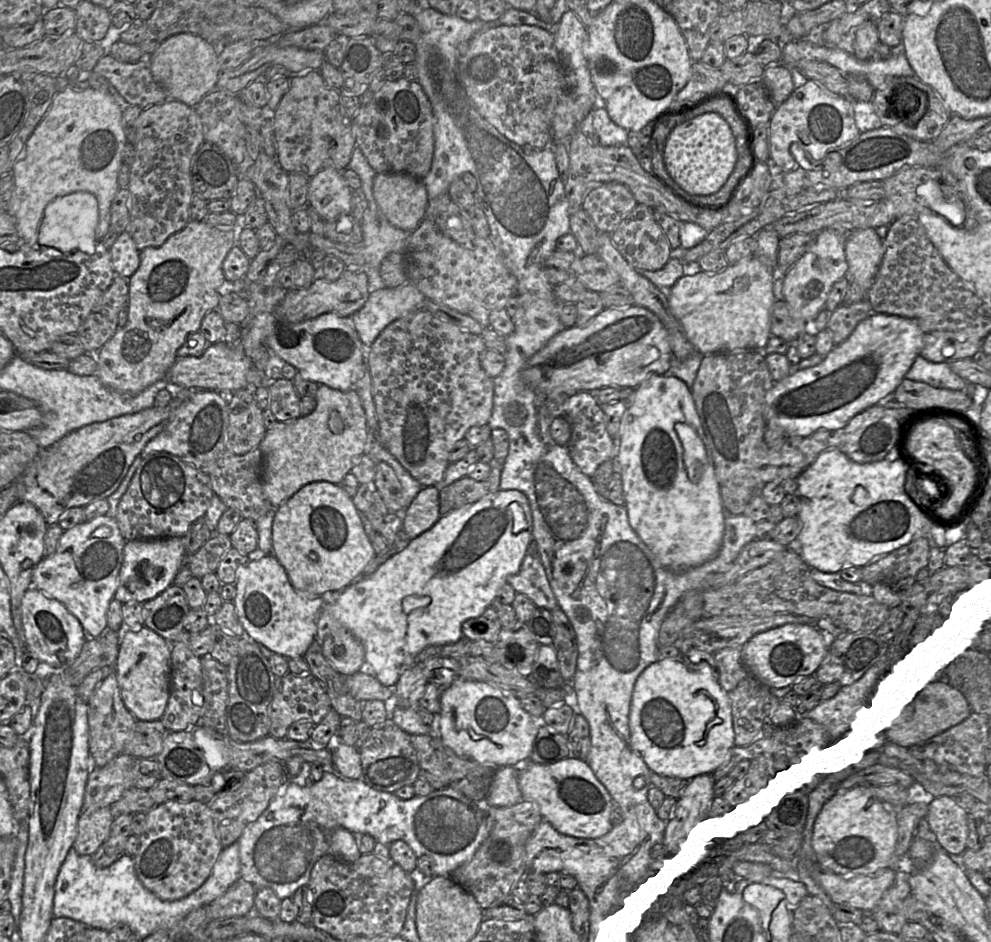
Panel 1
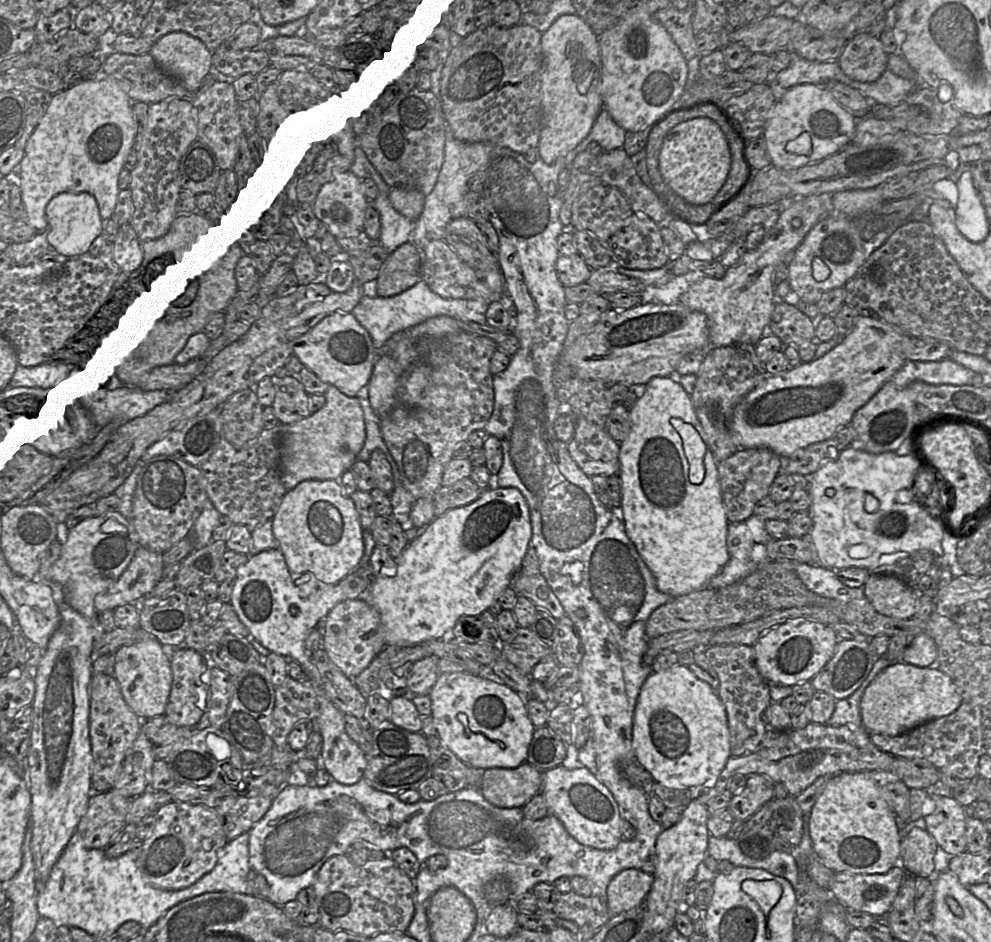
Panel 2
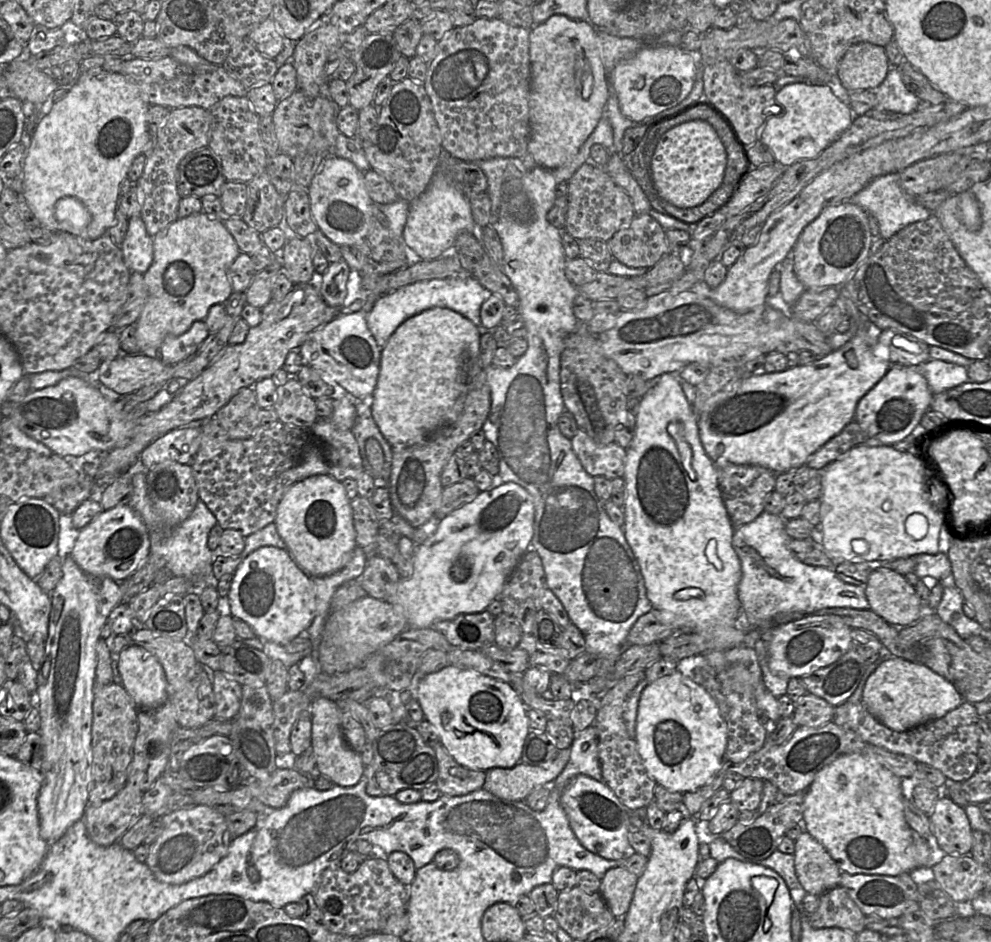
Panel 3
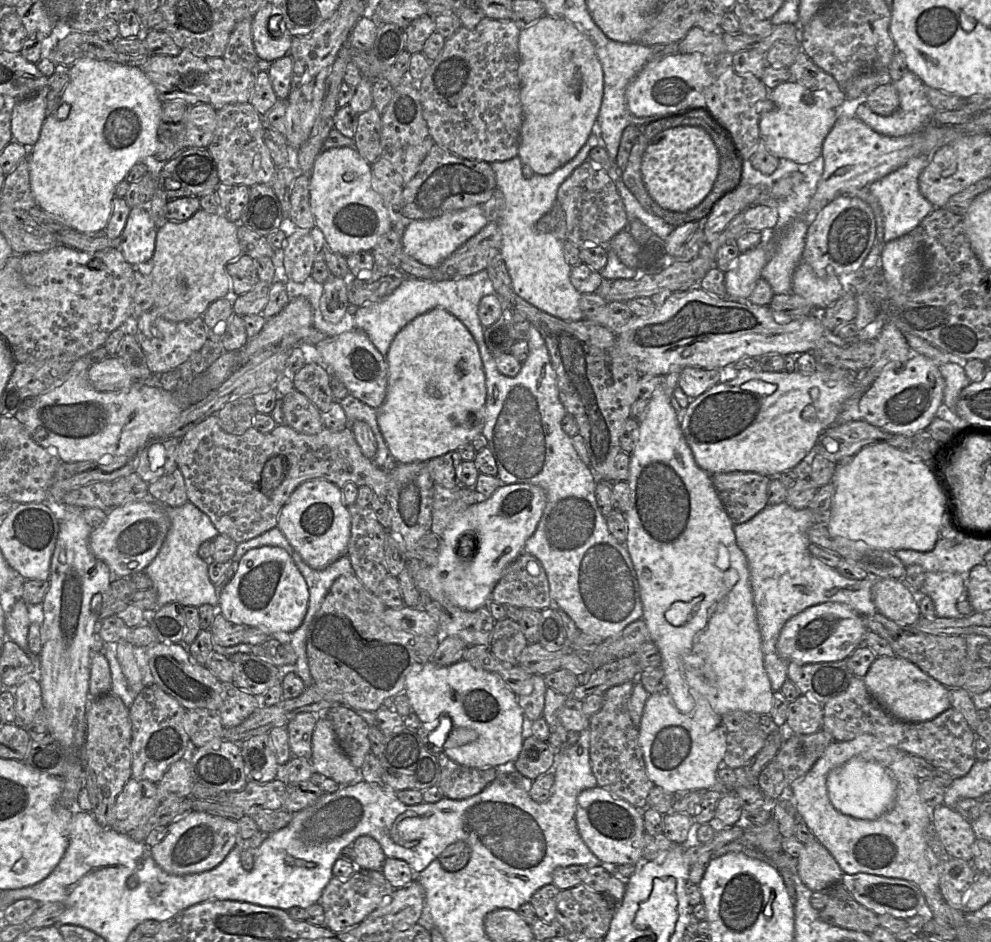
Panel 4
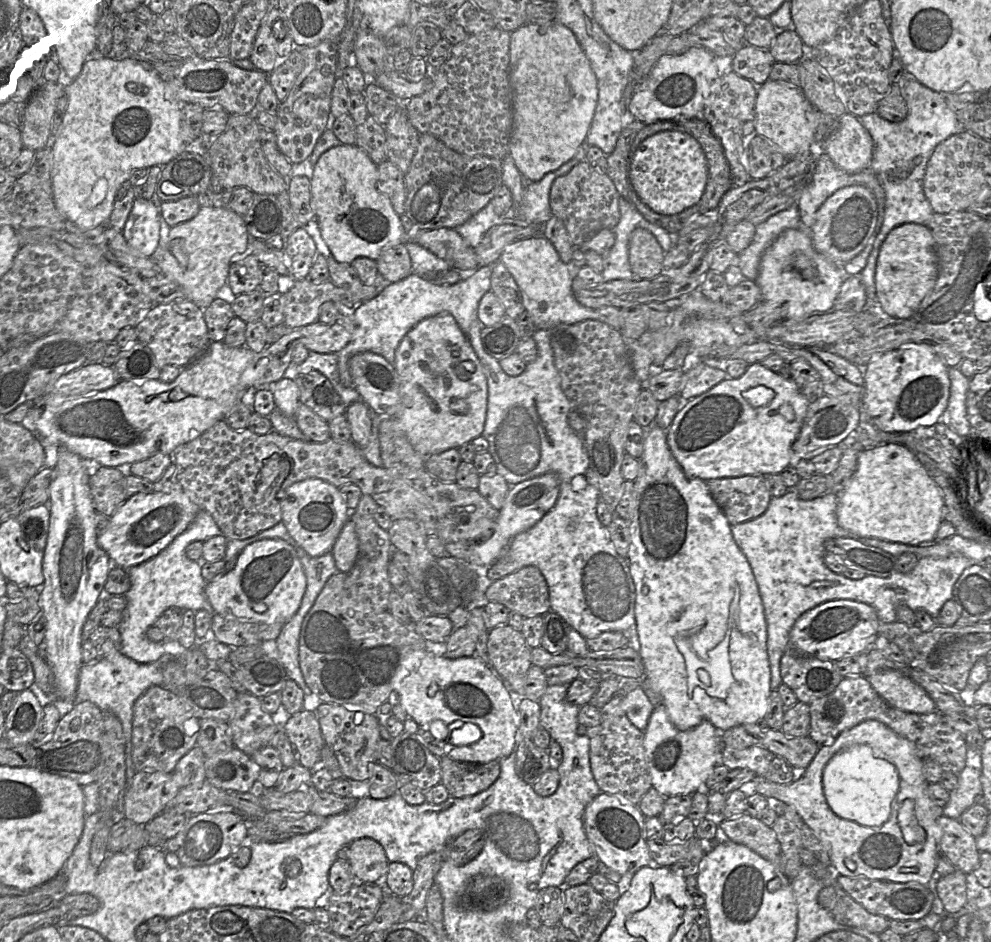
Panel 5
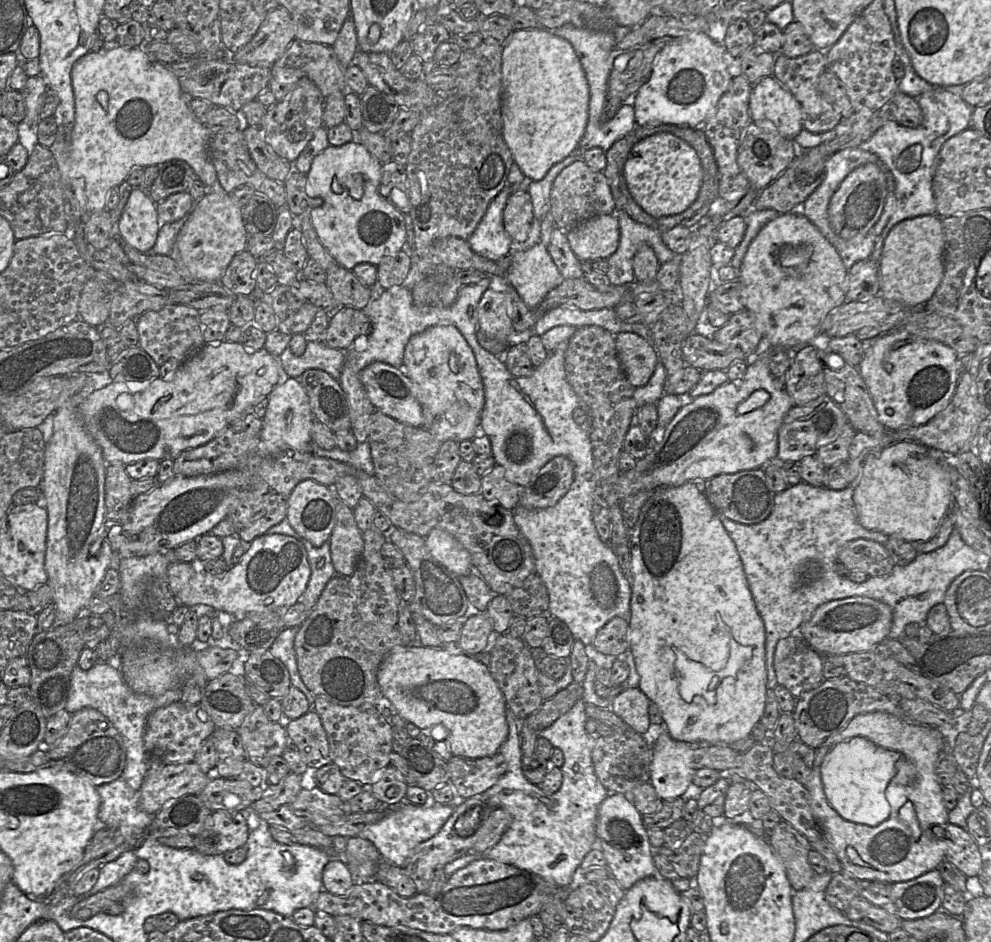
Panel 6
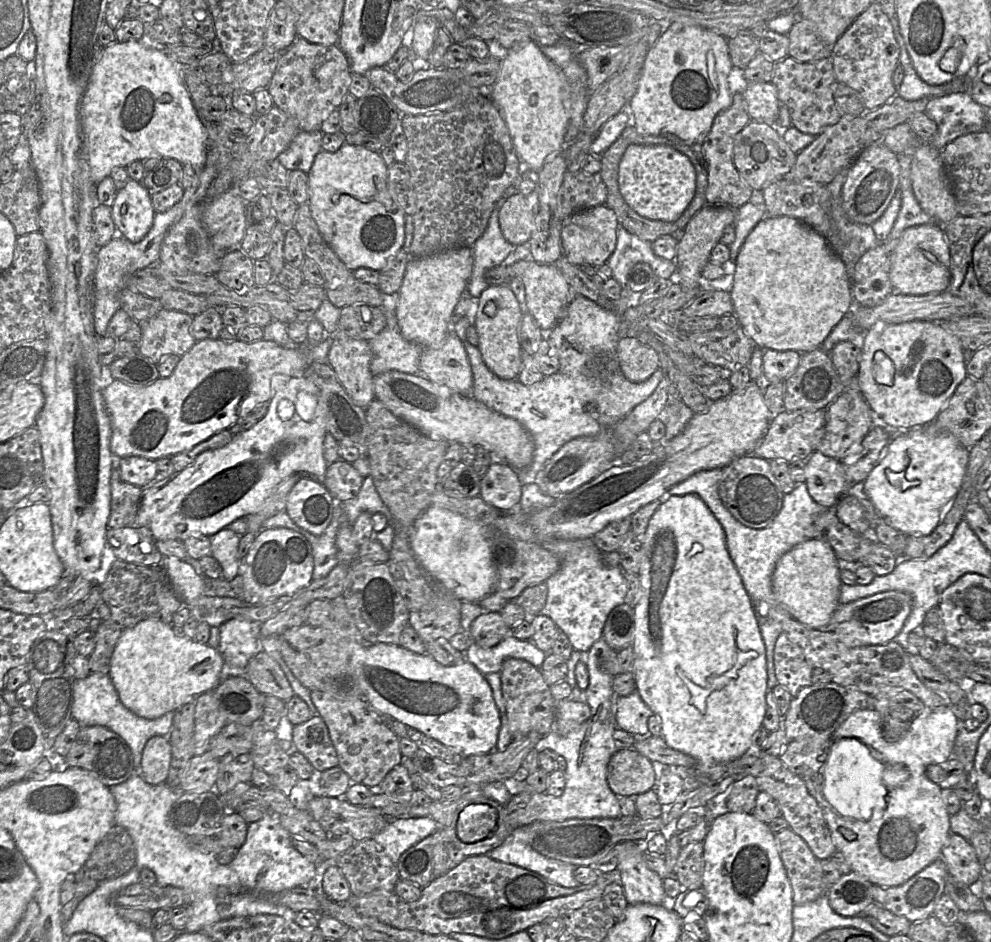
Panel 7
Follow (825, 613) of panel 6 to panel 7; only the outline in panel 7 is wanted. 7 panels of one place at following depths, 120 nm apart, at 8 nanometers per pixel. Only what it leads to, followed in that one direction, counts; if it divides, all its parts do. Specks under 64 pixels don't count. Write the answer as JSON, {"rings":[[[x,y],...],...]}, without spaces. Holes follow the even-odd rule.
{"rings":[[[902,591],[881,592],[847,604],[839,604],[825,629],[851,648],[886,644],[902,630],[911,610],[912,598],[909,594]]]}

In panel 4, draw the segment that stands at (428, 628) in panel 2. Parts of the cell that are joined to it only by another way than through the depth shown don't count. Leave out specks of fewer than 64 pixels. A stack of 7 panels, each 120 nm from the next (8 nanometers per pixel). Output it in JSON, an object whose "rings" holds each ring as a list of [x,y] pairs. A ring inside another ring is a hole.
{"rings":[[[521,483],[502,485],[489,498],[468,507],[441,535],[436,564],[422,567],[415,575],[420,595],[450,602],[468,612],[487,606],[502,573],[523,552],[527,539],[537,528],[545,506],[546,495],[541,487]],[[467,539],[474,539],[475,550],[472,556],[460,556],[459,548],[466,545]]]}

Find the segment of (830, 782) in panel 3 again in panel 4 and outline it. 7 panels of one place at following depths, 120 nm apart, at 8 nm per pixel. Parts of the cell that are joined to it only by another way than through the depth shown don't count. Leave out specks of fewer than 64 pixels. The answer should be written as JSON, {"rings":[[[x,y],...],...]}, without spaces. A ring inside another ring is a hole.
{"rings":[[[862,734],[852,740],[833,741],[810,771],[789,785],[789,792],[808,829],[834,857],[844,873],[867,873],[912,882],[922,891],[932,917],[954,926],[952,915],[951,918],[946,915],[946,901],[939,888],[937,866],[927,858],[926,831],[932,822],[932,810],[925,808],[920,801],[919,782],[911,770],[909,753],[873,735]],[[853,757],[882,765],[896,781],[895,799],[889,809],[877,819],[865,820],[842,814],[829,799],[828,774]]]}

